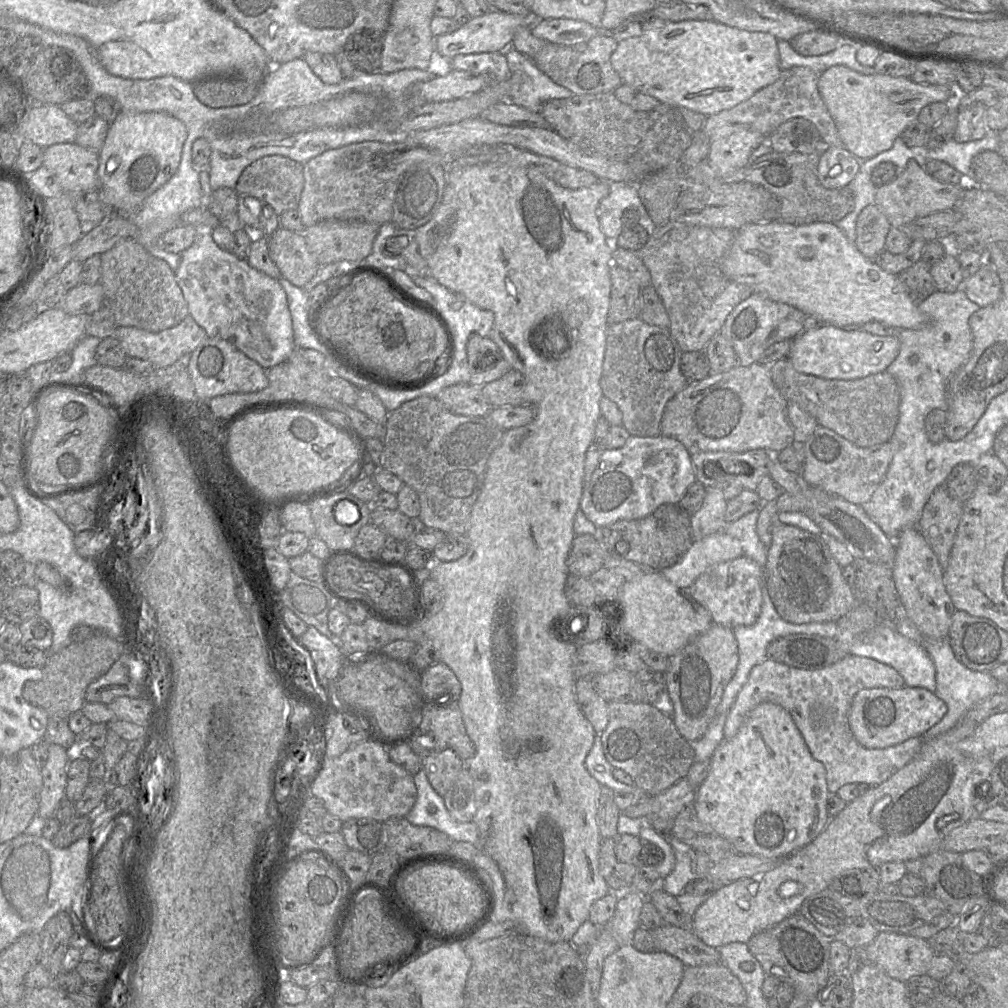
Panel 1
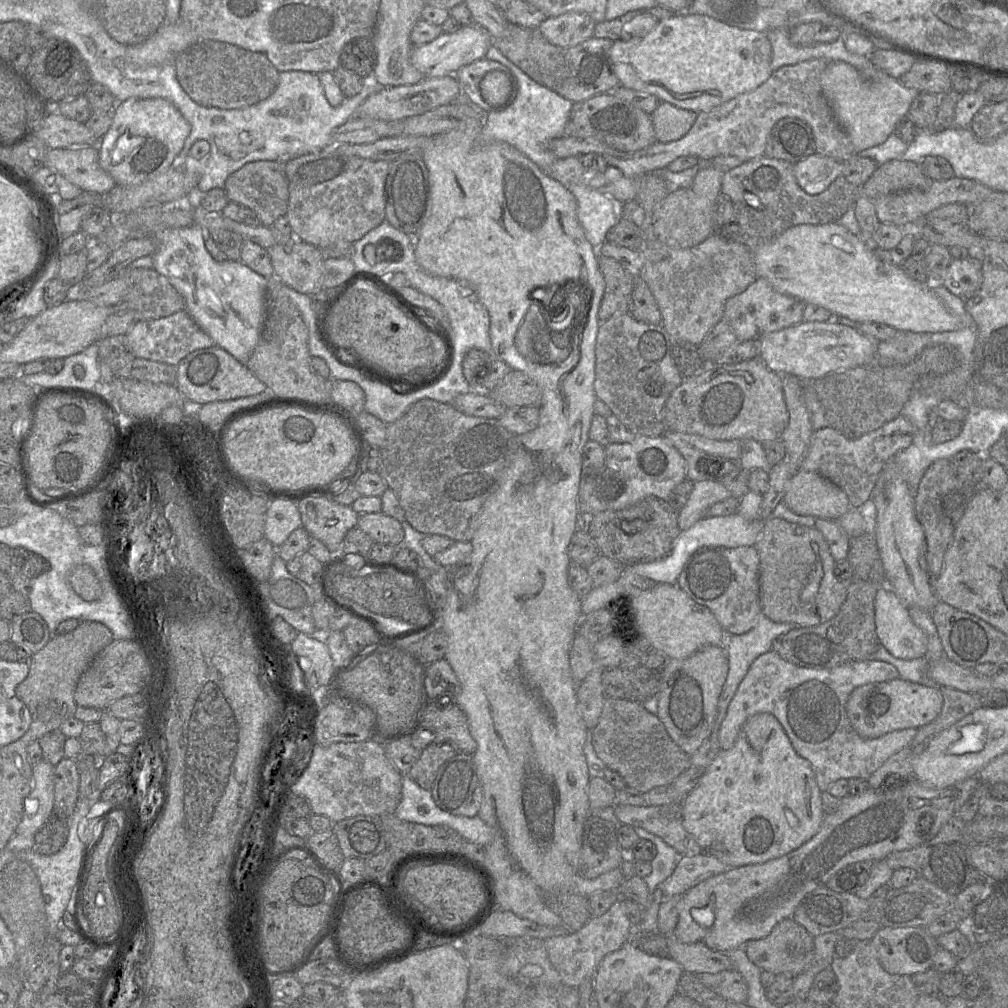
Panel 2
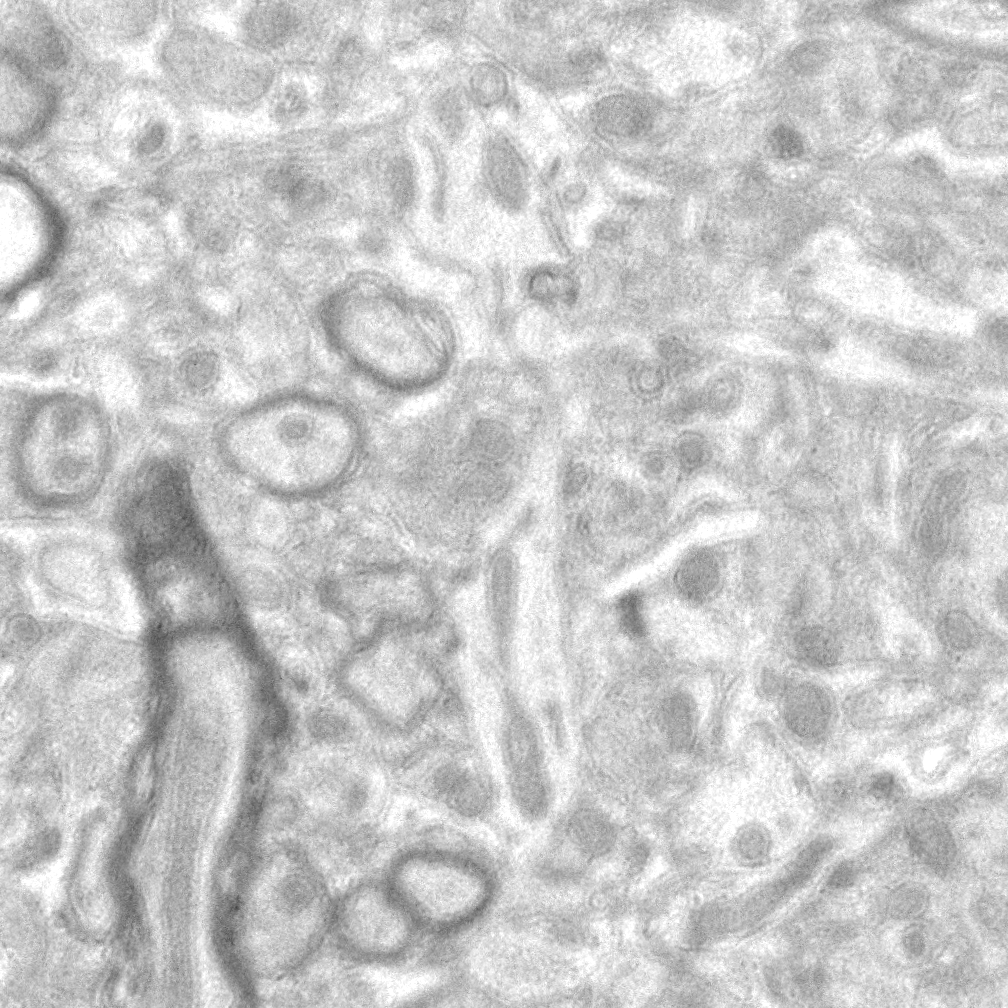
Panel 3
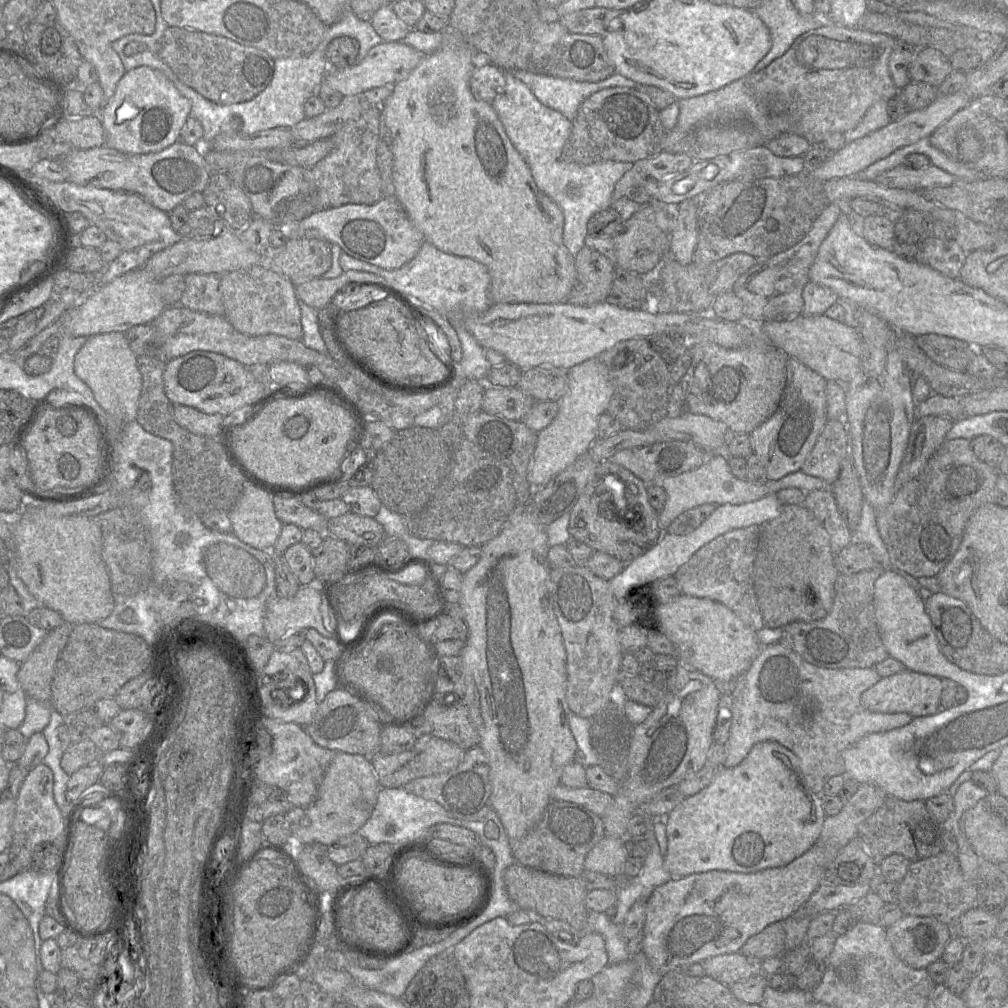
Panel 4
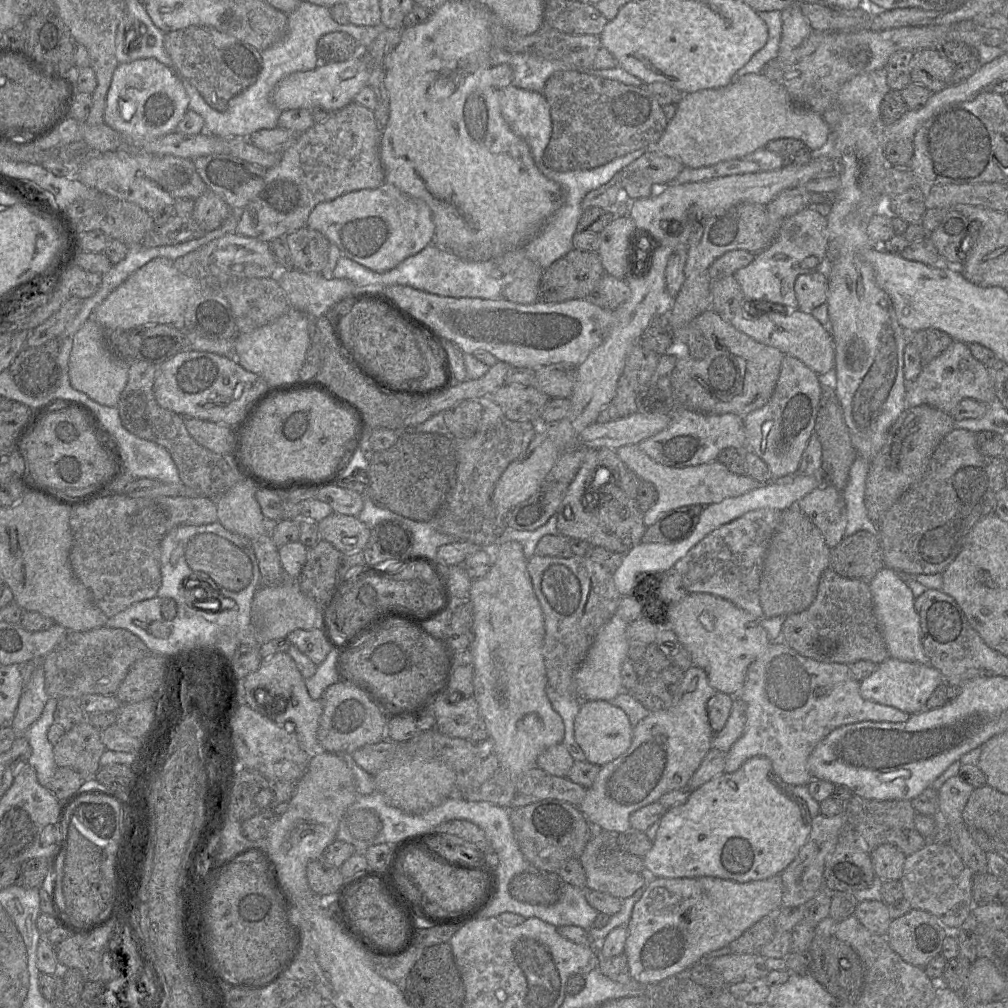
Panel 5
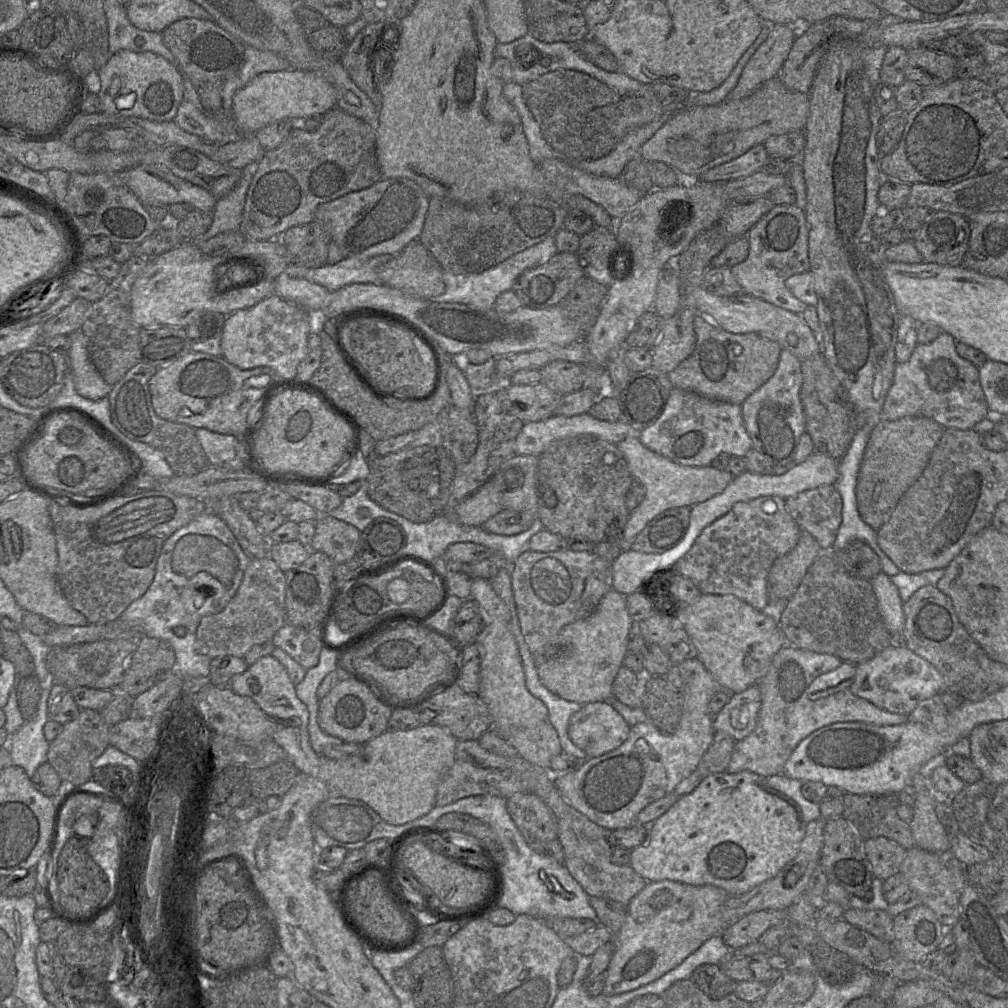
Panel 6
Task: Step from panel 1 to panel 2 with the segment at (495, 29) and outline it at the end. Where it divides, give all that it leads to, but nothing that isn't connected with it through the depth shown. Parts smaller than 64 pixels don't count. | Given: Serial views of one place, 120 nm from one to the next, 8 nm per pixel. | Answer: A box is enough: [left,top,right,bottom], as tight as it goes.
[410,25,493,78]

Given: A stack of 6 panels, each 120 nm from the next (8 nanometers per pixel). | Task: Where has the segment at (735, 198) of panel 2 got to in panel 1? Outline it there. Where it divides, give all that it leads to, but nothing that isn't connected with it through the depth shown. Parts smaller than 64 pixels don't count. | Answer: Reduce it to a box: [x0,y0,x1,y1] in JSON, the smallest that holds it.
[744,151,854,225]

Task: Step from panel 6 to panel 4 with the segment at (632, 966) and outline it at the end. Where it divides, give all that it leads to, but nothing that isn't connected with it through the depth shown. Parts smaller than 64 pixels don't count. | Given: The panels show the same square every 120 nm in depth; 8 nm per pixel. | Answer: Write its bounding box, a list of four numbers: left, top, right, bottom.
[642,842,837,975]

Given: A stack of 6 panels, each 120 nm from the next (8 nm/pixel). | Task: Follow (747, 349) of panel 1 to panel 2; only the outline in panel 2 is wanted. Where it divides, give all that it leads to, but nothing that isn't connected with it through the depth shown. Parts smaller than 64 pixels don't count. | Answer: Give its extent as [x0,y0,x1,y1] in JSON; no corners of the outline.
[723,277,804,340]

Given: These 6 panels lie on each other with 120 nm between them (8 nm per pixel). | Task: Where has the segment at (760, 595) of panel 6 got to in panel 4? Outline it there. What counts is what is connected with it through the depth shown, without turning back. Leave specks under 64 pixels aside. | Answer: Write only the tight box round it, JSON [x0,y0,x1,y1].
[674,525,764,632]

